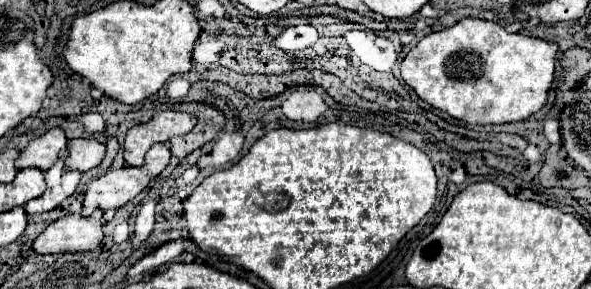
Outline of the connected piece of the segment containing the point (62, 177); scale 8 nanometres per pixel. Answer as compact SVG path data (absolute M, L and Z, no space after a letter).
M59 159L51 169L45 171L47 189L41 197L29 201L25 205L27 213L43 213L59 207L69 195L75 193L81 179L81 171L71 171L65 167L63 159Z

